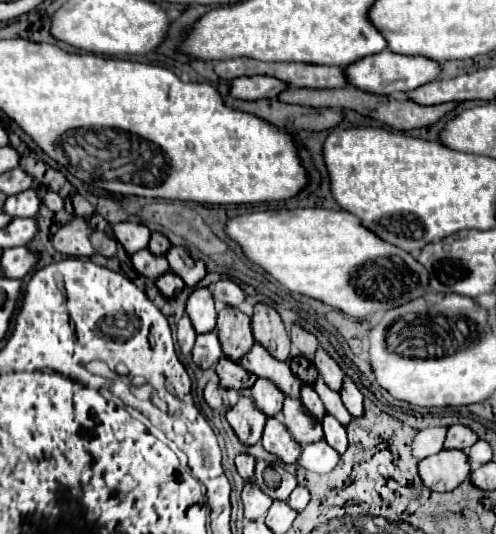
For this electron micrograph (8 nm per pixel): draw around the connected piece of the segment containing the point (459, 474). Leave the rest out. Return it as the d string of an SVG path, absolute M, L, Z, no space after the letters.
M440 450L418 464L422 482L436 492L450 492L470 476L470 464L462 450Z

